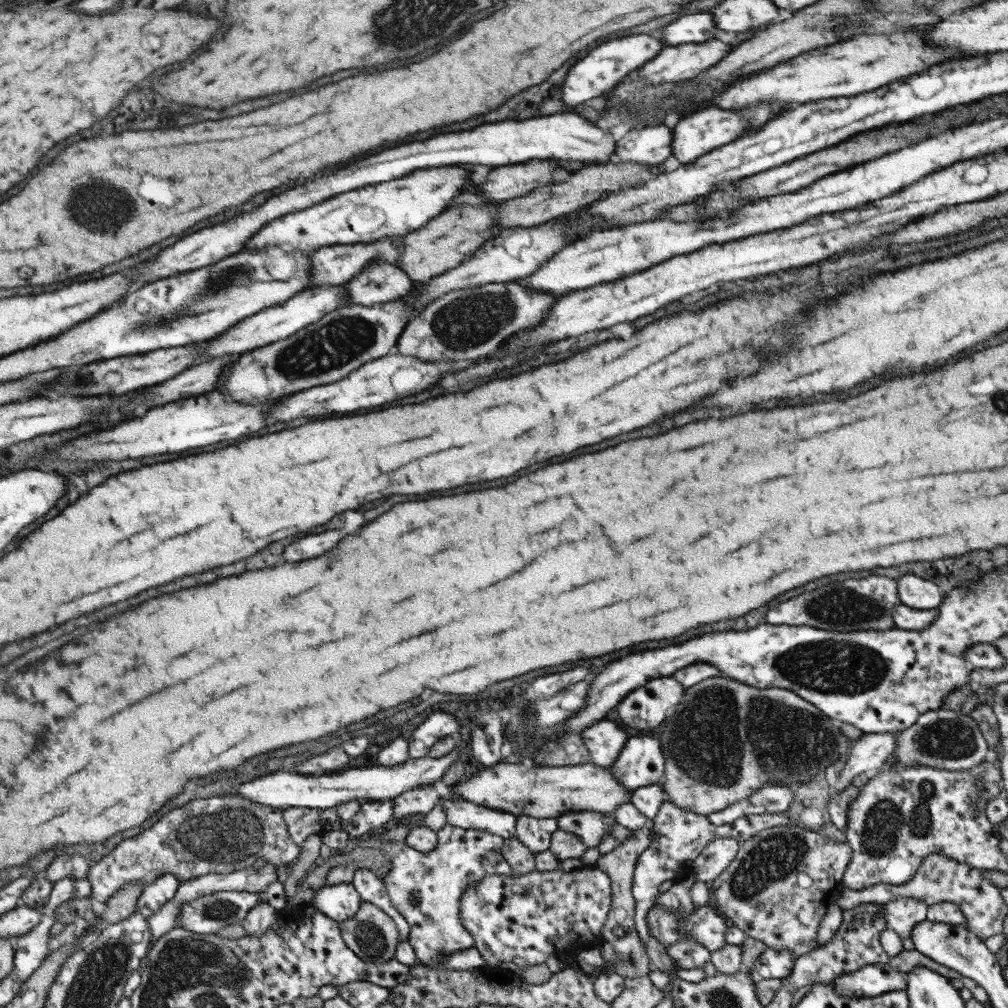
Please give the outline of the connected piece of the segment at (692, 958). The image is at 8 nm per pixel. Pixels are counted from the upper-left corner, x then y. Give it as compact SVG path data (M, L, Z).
M683 937L676 943L667 945L664 951L675 969L702 969L710 959L710 952L691 937Z

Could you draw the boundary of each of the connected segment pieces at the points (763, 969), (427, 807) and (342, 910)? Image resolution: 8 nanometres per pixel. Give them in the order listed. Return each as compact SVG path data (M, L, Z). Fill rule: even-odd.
M765 947L753 960L751 970L756 978L783 980L790 974L793 964L792 954L787 949Z
M425 784L402 792L392 799L392 818L402 820L411 814L425 814L433 808L439 801L439 795L432 784Z
M350 882L324 885L308 901L325 916L341 922L351 918L360 905L357 891Z

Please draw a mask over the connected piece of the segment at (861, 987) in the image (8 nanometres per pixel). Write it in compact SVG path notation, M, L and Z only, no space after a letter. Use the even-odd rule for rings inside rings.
M869 964L831 982L833 992L845 997L877 997L888 991L904 990L901 972L886 964Z

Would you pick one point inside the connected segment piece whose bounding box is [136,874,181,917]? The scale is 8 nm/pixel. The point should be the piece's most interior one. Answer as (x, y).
(150, 899)

